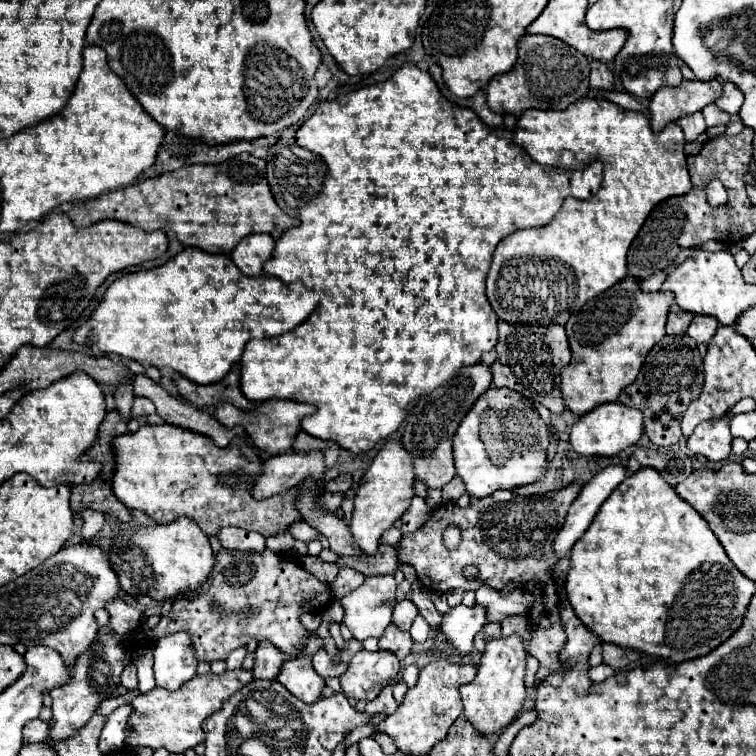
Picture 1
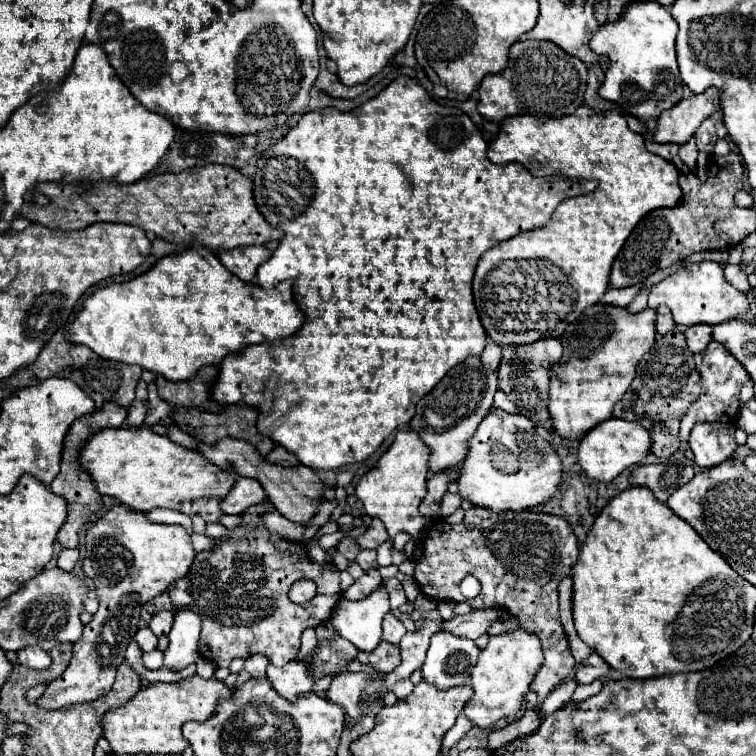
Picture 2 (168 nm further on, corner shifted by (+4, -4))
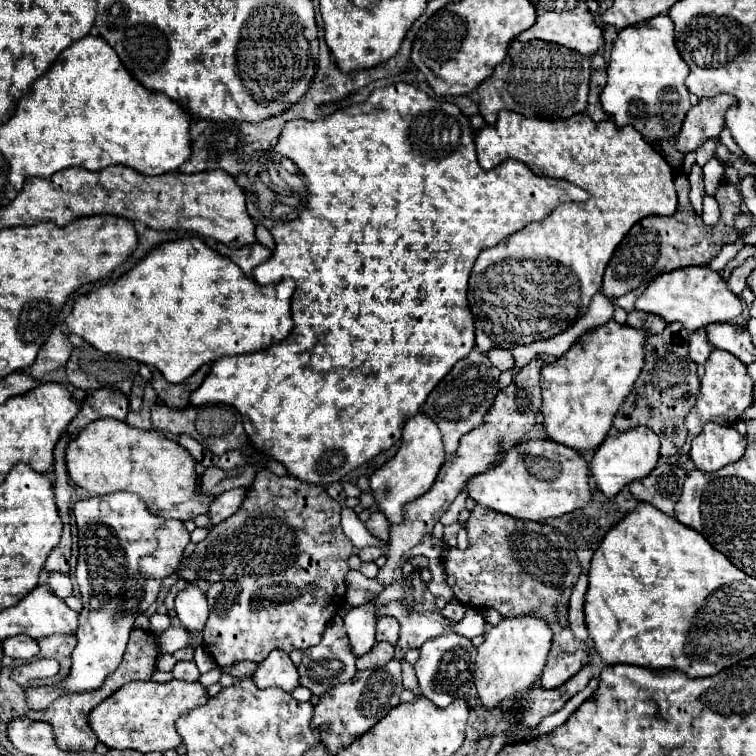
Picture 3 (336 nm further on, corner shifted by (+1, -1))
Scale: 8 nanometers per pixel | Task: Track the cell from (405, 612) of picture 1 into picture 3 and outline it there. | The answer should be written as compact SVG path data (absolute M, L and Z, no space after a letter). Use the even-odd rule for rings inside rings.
M380 617L376 623L376 641L388 641L390 645L398 643L398 621L392 617Z

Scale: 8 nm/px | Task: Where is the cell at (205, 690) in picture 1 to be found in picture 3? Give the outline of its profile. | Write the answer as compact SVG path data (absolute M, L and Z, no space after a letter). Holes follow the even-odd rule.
M172 679L168 683L154 683L154 681L132 681L120 687L114 695L102 701L98 707L92 709L88 715L88 725L96 733L98 741L104 743L108 749L134 749L140 753L158 751L164 753L168 749L176 749L182 743L182 737L174 729L174 721L208 701L206 687L198 681L186 683Z

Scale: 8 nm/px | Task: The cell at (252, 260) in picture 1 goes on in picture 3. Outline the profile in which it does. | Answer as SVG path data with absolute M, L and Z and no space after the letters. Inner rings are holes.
M254 243L254 245L248 245L248 247L240 247L240 249L228 249L224 245L216 245L216 251L226 255L230 261L234 261L236 265L240 265L240 269L244 271L244 275L250 275L252 269L260 263L264 263L268 257L270 257L270 249L260 245L260 243Z

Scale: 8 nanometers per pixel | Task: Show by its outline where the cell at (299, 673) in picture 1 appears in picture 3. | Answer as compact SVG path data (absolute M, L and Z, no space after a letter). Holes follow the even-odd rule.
M272 651L262 663L258 663L256 673L252 673L252 679L256 681L258 689L280 687L290 693L294 687L298 687L296 665L284 651Z

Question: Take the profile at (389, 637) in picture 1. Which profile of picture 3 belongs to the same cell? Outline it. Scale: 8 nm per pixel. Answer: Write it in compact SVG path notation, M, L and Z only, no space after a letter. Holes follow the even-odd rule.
M376 643L366 655L356 659L358 669L378 669L384 667L394 657L394 647L390 643Z

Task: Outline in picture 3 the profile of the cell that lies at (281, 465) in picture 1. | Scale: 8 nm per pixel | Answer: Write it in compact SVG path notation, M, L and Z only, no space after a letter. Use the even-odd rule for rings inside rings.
M232 489L232 491L226 491L222 495L218 495L212 503L210 503L210 509L208 509L208 517L210 517L210 527L226 521L232 513L236 513L236 509L240 507L240 501L244 499L246 495L246 489Z

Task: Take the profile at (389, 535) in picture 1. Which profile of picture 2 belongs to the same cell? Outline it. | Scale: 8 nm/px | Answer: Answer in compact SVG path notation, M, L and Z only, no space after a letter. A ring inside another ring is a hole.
M373 518L371 526L365 530L365 534L357 536L357 544L359 544L361 548L369 548L369 550L377 550L377 548L379 548L383 542L387 542L387 540L389 540L389 534L387 534L383 522L377 520L377 518Z

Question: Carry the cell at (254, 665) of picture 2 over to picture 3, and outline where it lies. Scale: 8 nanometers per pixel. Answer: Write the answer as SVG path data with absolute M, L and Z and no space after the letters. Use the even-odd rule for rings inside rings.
M240 661L236 665L232 665L232 669L222 669L222 673L228 673L232 677L250 677L256 669L256 663L252 661Z

